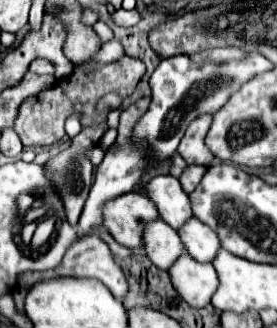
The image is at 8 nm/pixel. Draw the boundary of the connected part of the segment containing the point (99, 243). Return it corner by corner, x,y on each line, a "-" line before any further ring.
87,234
85,238
77,238
77,240
73,242
73,246
69,246
69,250
65,252
65,258
63,258
61,266
57,266
57,268
53,268
53,270
47,270
47,272
27,272
27,274
23,274
21,278
17,278
17,286
19,286
19,288
29,288
29,286
33,286
33,284
39,282
39,280
55,278
55,276
95,278
95,280
103,282
103,284
111,290
111,294
113,294
117,300
123,300
123,296
127,294
127,280
125,280
125,274
123,274
123,270
115,264
109,246
107,246
97,234

